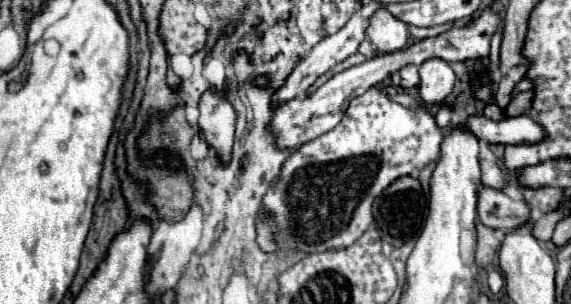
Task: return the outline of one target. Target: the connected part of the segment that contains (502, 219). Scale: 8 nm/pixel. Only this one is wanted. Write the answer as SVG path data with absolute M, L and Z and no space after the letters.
M481 187L477 213L481 223L493 229L517 229L531 223L531 205L513 201L503 191Z

